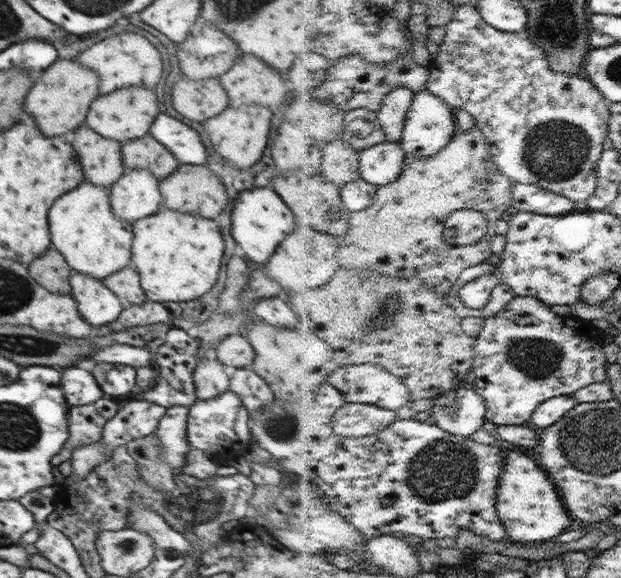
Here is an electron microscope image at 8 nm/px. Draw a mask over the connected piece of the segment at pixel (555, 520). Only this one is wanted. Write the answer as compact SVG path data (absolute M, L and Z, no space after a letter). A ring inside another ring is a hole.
M506 451L504 473L500 478L499 513L513 540L529 541L555 540L565 533L573 523L573 517L559 497L557 485L538 460L527 453Z

